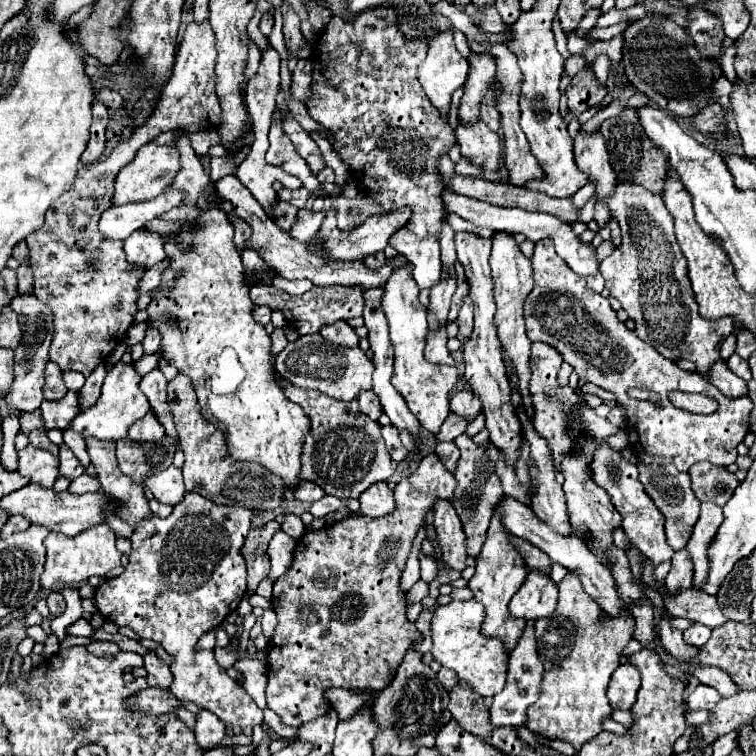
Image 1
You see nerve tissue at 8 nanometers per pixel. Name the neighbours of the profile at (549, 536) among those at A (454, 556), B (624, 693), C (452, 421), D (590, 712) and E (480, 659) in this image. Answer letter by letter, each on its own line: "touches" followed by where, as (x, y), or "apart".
A: apart
B: apart
C: apart
D: touches (593, 598)
E: apart

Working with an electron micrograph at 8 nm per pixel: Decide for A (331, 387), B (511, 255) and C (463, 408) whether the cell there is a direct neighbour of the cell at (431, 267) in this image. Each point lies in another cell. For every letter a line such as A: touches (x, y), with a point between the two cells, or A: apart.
A: apart
B: apart
C: apart

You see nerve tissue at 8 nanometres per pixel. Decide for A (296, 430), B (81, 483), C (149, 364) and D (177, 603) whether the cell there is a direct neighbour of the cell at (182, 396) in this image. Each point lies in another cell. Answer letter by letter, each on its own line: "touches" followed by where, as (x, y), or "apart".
A: touches (225, 435)
B: apart
C: apart
D: touches (220, 503)

